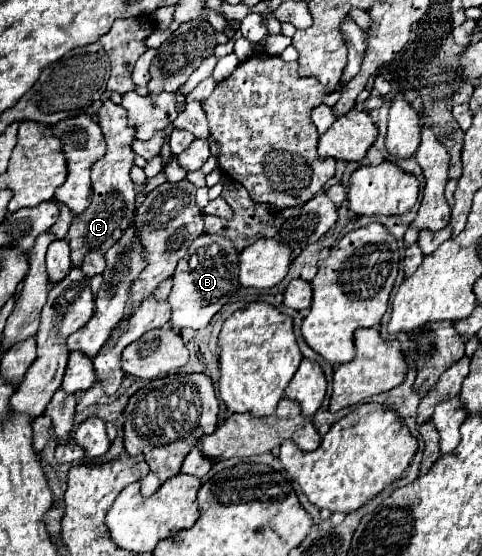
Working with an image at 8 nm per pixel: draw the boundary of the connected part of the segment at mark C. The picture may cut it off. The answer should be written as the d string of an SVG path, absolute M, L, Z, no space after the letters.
M107 99L103 107L97 111L97 117L99 117L99 127L105 135L107 153L101 159L97 159L91 167L93 201L83 213L73 215L73 221L67 233L73 267L77 267L77 263L85 257L85 253L107 251L111 245L117 243L117 239L125 233L125 229L133 221L135 199L137 199L135 185L129 177L129 169L133 167L133 159L135 159L135 151L131 149L131 143L135 141L135 129L129 127L127 123L127 111L121 105Z

